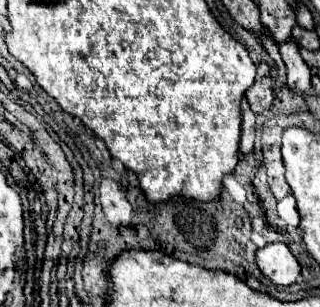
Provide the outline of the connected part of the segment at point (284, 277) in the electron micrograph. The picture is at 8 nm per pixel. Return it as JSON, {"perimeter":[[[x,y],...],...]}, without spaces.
{"perimeter":[[[271,243],[255,253],[257,267],[275,285],[293,285],[299,279],[301,267],[285,243]]]}

